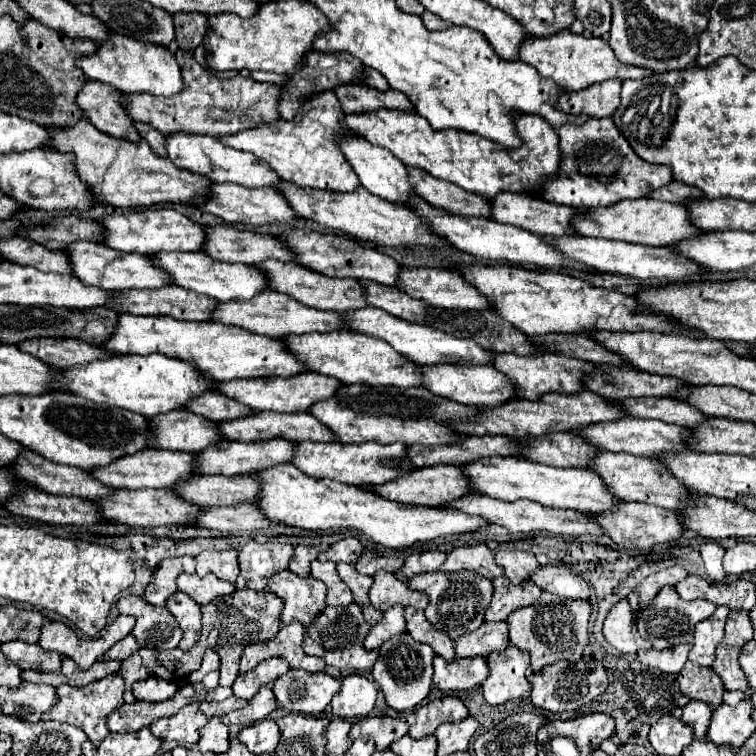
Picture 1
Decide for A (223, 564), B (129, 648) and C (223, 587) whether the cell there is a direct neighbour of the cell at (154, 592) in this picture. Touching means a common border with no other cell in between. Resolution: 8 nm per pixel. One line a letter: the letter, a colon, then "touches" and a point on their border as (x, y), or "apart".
A: touches (195, 564)
B: apart
C: touches (179, 574)

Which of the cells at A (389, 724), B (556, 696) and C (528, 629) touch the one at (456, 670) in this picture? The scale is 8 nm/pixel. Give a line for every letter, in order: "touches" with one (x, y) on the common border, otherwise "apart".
A: apart
B: apart
C: apart

